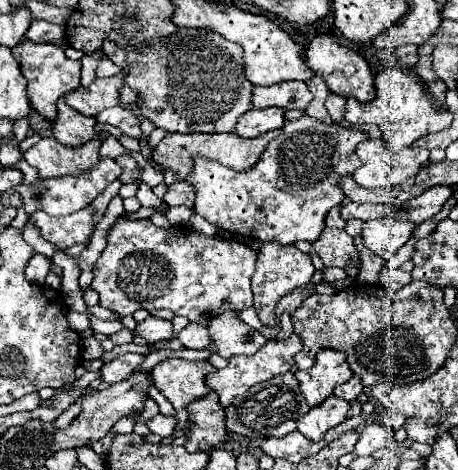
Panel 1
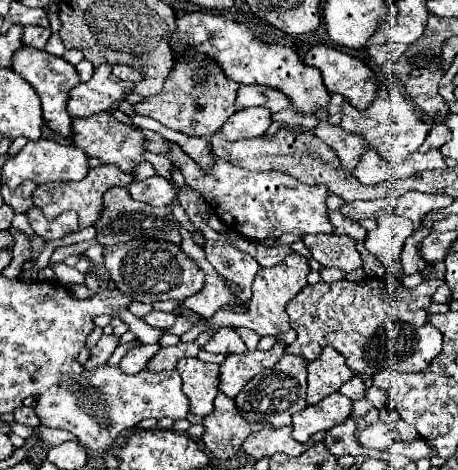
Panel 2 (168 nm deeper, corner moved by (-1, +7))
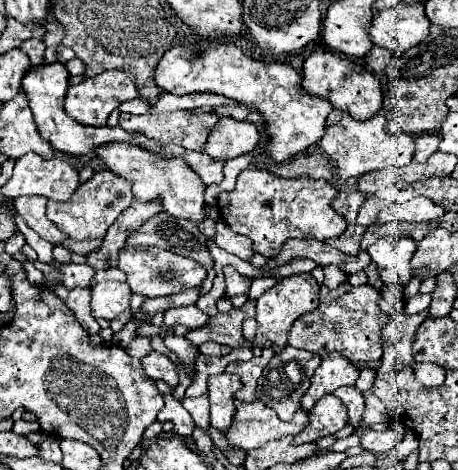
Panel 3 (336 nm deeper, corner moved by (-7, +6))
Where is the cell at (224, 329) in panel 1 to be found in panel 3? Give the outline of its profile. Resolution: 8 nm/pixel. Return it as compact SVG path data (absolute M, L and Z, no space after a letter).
M204 342L198 346L198 350L200 350L200 354L206 354L206 356L224 356L230 352L228 346L216 344L216 342Z

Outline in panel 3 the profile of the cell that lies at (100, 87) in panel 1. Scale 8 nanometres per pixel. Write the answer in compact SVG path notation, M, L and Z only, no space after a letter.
M108 70L108 72L100 72L94 78L82 80L76 86L68 88L66 94L66 104L64 110L70 118L74 118L80 124L86 126L106 126L108 116L126 100L132 100L138 96L138 90L132 82L132 78L128 78L128 74L120 74L120 70Z

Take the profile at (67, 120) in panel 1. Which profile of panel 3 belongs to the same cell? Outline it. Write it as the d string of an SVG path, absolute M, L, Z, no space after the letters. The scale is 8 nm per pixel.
M114 142L108 146L100 146L98 156L116 176L122 176L132 184L132 194L136 200L140 200L140 202L160 200L164 212L168 212L176 218L190 220L194 224L206 220L204 184L200 182L198 174L188 170L188 164L182 158L166 160L158 154L148 154L144 148L136 148L126 142Z

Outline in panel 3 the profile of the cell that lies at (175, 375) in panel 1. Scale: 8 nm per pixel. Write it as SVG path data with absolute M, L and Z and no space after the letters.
M222 372L218 376L212 376L208 382L210 388L210 424L218 432L226 434L226 430L232 424L232 416L236 414L234 406L234 394L240 390L240 378Z

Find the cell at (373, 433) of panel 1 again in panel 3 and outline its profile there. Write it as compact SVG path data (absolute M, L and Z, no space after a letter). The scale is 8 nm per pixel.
M368 430L362 438L360 438L360 446L368 452L374 454L386 454L390 452L396 444L400 444L404 438L402 430L384 430L384 432L376 432L376 430Z

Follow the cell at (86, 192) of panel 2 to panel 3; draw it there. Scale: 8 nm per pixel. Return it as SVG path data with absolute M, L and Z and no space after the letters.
M104 170L94 174L88 182L78 186L68 202L48 202L48 218L60 226L60 230L68 232L72 240L94 240L104 238L106 230L116 222L122 210L126 210L132 202L132 190L124 178Z

